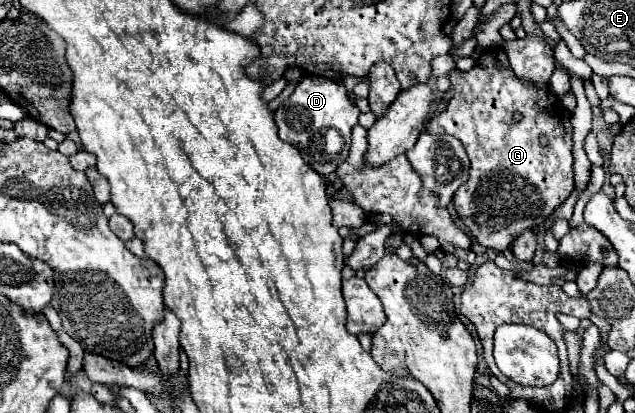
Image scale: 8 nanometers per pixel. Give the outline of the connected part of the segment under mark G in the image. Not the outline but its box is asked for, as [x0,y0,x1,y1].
[428,47,574,251]

